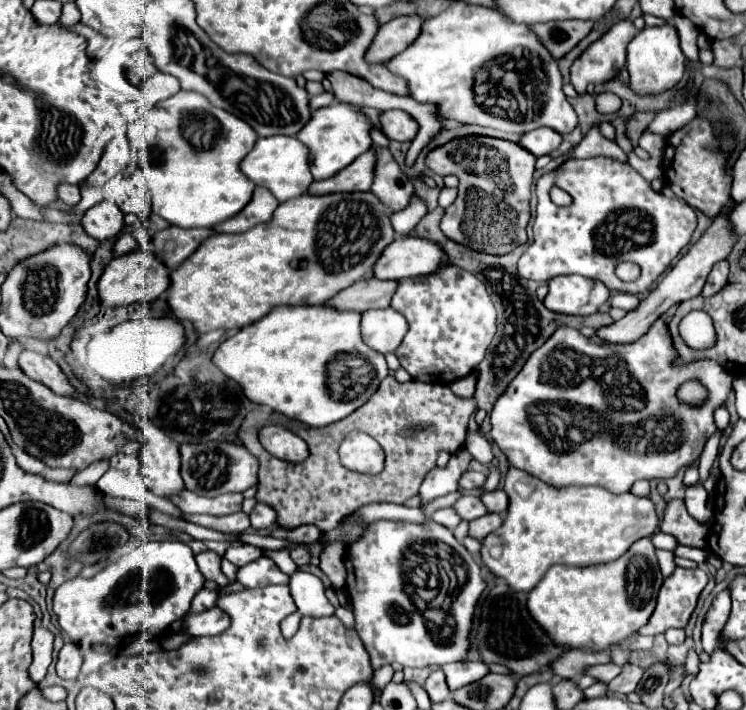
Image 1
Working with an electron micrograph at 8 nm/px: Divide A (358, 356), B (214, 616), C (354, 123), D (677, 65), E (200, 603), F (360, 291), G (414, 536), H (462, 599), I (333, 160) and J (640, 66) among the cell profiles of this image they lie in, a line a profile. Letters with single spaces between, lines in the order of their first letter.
A
B
C I
D J
E
F
G H

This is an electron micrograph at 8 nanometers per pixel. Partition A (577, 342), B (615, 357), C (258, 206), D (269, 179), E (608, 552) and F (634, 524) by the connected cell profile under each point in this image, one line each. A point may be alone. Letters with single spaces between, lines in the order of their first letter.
A B
C
D
E F

